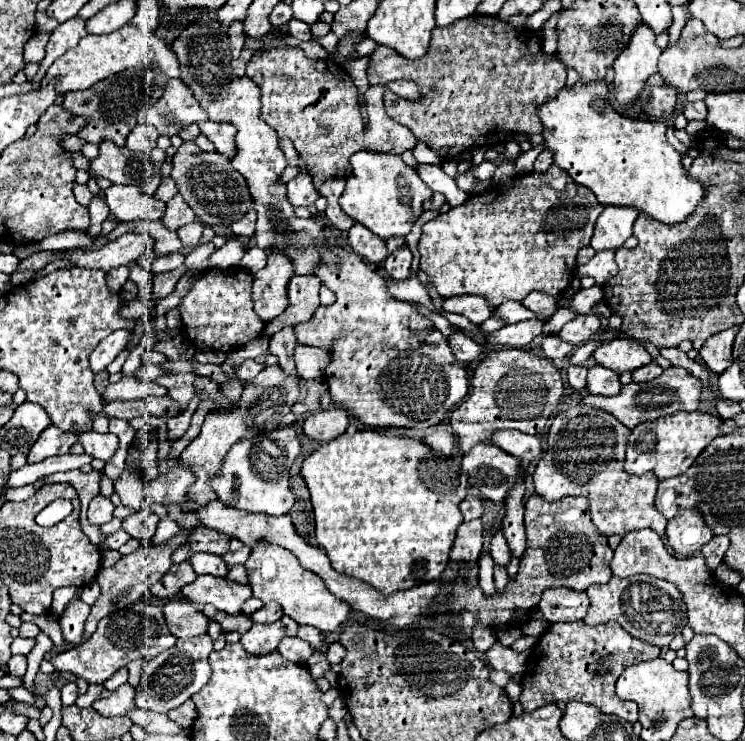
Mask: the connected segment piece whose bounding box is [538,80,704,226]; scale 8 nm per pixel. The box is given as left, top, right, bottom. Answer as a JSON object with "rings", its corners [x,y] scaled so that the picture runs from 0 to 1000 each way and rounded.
{"rings":[[[811,108],[781,113],[770,119],[754,119],[746,135],[738,135],[722,146],[722,157],[730,167],[730,192],[733,200],[744,205],[744,221],[752,221],[773,248],[792,254],[808,278],[848,278],[862,289],[889,300],[889,302],[915,302],[932,286],[934,275],[945,267],[945,248],[923,238],[923,229],[915,224],[915,211],[894,186],[894,167],[886,162],[848,162],[832,157],[821,148],[813,132],[816,116]]]}

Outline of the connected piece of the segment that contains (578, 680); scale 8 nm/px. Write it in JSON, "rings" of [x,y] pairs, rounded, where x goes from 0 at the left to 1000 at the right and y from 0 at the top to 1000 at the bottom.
{"rings":[[[749,839],[722,861],[719,872],[701,910],[701,939],[698,950],[703,961],[717,961],[719,955],[738,947],[787,947],[797,950],[811,964],[832,966],[843,974],[856,972],[856,955],[851,946],[832,945],[824,934],[827,918],[838,901],[878,891],[886,885],[886,874],[846,858],[832,842],[813,839],[805,845],[787,845],[784,839]]]}

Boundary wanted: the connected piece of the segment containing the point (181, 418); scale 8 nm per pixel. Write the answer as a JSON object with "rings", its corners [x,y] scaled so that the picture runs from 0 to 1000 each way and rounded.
{"rings":[[[266,532],[258,537],[258,543],[255,543],[255,548],[252,548],[252,553],[250,556],[244,556],[244,559],[239,559],[236,564],[228,564],[226,567],[226,596],[234,596],[236,591],[242,591],[250,580],[252,580],[252,575],[255,575],[255,564],[258,564],[258,559],[260,559],[260,553],[263,553],[263,548],[266,548],[266,543],[268,543],[268,537],[266,537]]]}

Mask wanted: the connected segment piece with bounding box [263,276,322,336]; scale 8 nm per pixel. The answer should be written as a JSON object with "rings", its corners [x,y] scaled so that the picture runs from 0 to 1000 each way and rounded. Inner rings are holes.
{"rings":[[[395,372],[387,383],[387,402],[389,402],[389,413],[387,418],[373,426],[370,432],[357,436],[353,449],[357,453],[365,453],[370,448],[376,448],[384,440],[397,440],[403,435],[413,435],[419,429],[419,424],[424,421],[424,416],[430,413],[427,405],[427,391],[430,391],[430,378],[424,372]]]}

